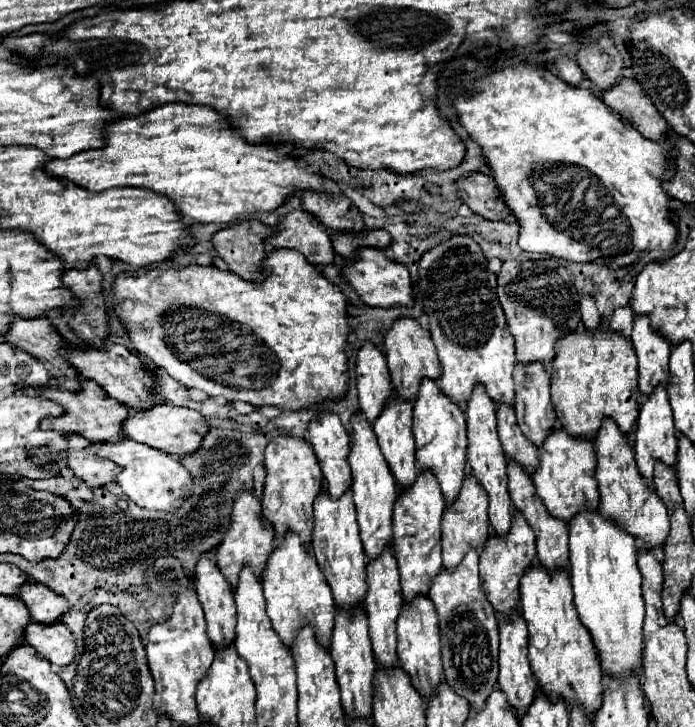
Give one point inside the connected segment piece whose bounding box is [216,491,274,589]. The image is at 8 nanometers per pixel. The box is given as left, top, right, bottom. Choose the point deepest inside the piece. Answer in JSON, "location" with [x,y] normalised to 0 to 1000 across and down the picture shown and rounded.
{"location":[357,744]}

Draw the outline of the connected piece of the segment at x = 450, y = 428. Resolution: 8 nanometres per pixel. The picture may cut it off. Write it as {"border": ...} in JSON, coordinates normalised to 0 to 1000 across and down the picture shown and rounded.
{"border":[[[610,521],[604,541],[596,552],[596,582],[593,596],[599,601],[599,637],[601,645],[622,648],[633,664],[642,695],[650,695],[662,678],[665,662],[671,656],[671,574],[665,563],[633,541],[630,530],[619,521]]]}

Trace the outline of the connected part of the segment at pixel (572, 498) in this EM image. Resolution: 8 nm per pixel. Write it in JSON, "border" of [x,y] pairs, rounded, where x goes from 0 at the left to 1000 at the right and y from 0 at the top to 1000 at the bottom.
{"border":[[[800,590],[777,615],[777,640],[765,653],[768,670],[786,697],[786,703],[806,714],[820,717],[832,703],[855,703],[863,692],[860,664],[858,664],[858,626],[855,612],[846,604],[826,604],[814,593]]]}

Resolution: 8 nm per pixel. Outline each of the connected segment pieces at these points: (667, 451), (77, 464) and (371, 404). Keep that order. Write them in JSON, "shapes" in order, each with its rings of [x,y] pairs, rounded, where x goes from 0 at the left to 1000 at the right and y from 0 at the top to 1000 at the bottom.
{"shapes":[[[[944,532],[944,538],[932,549],[927,549],[927,557],[921,560],[921,571],[918,571],[918,582],[915,582],[915,604],[912,604],[915,640],[932,670],[938,670],[938,651],[941,651],[944,634],[953,634],[955,640],[970,642],[973,620],[976,620],[976,601],[973,601],[973,590],[970,590],[961,543],[958,543],[955,532]]],[[[118,601],[109,607],[106,618],[101,618],[98,642],[109,656],[124,662],[127,670],[150,670],[153,664],[164,662],[170,651],[167,637],[141,629],[132,618],[132,609]]],[[[527,472],[518,480],[512,516],[515,516],[518,563],[524,565],[527,576],[535,585],[564,543],[564,524],[561,524],[555,494],[535,472]]]]}

